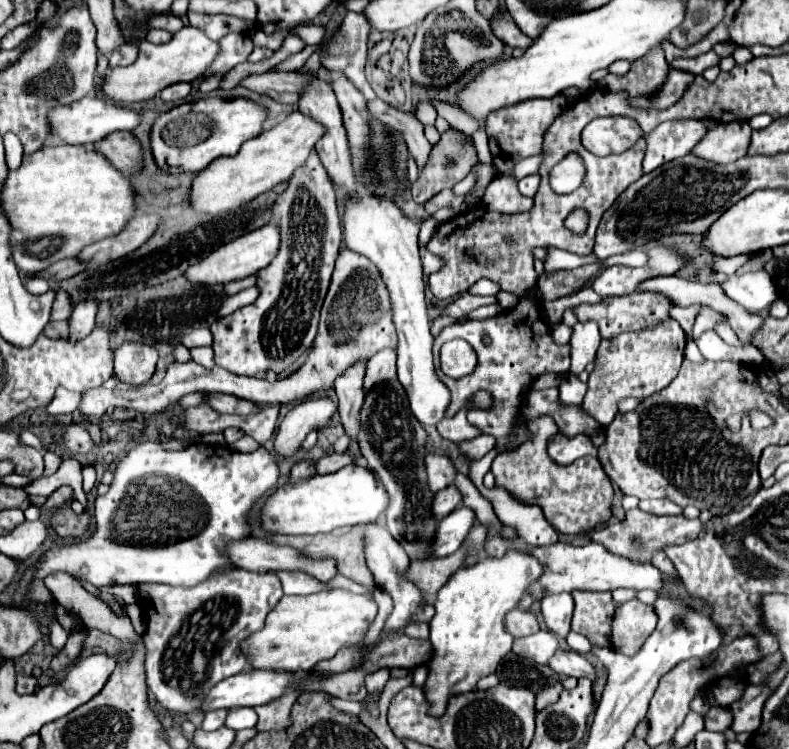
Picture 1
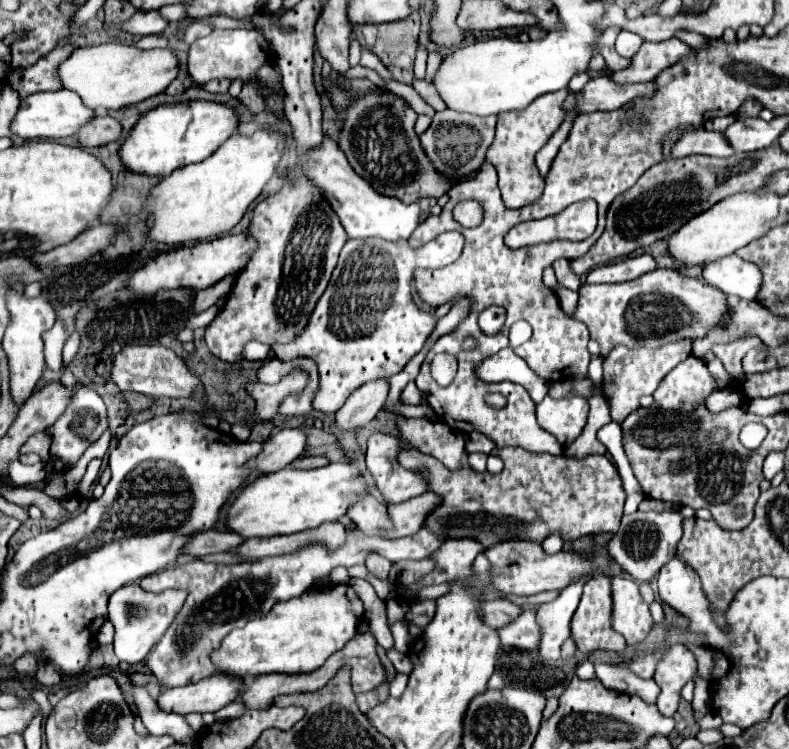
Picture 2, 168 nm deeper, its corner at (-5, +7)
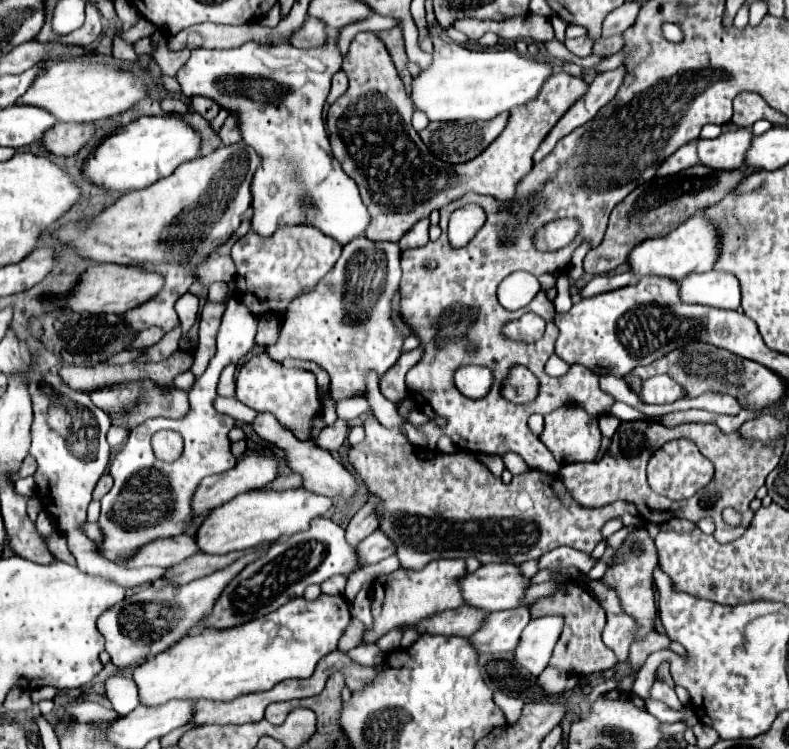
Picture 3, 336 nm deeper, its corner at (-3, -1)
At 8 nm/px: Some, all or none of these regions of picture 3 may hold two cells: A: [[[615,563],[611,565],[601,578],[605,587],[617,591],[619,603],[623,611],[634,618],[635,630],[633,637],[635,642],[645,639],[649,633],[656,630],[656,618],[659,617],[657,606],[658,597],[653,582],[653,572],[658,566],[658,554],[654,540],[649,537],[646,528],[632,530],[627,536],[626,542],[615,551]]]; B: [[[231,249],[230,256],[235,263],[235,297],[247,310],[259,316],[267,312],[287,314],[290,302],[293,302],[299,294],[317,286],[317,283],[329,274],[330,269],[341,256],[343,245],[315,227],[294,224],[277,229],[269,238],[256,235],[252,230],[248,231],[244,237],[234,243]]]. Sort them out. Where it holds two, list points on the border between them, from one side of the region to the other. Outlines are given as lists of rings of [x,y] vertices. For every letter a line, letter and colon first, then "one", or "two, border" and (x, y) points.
A: one
B: one

